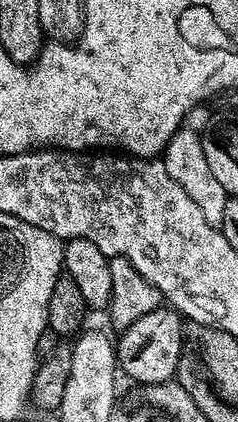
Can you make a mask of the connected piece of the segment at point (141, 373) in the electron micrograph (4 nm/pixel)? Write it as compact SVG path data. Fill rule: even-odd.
M162 308L139 316L132 324L120 331L121 339L116 339L117 360L122 375L137 382L150 382L160 387L176 375L181 360L181 351L186 349L185 326L182 315L172 308Z

